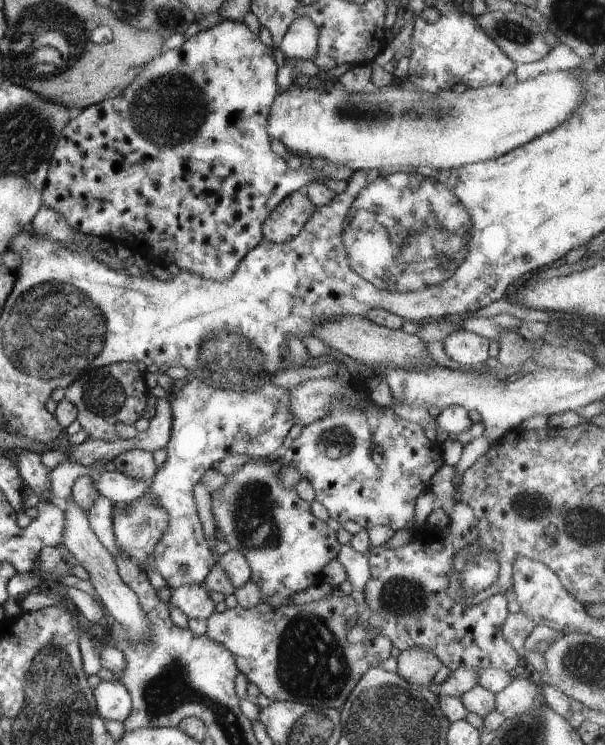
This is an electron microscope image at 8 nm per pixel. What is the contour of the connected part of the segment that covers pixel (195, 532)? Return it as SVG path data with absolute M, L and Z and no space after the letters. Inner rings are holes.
M198 378L181 381L170 394L172 430L166 444L167 460L151 483L152 498L168 512L164 538L148 554L148 564L162 574L172 590L184 584L202 584L216 556L208 548L194 500L194 486L209 468L214 468L229 455L246 454L264 458L288 436L296 418L290 408L290 389L274 383L262 384L257 391L214 388ZM184 570L187 572L184 573Z

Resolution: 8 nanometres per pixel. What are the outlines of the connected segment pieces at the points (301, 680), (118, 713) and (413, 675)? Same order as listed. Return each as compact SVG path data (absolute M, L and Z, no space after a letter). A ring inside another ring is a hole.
M336 588L336 592L332 592L330 596L322 600L301 605L293 604L280 606L280 608L267 604L259 604L252 608L242 608L236 605L222 613L214 611L214 614L207 618L205 634L234 654L238 670L248 678L249 682L256 684L260 692L271 701L292 701L308 704L314 708L326 706L326 708L339 710L348 700L358 680L368 670L388 660L393 647L392 642L386 636L371 636L368 640L349 643L348 632L359 619L355 600L340 588Z
M114 678L101 681L93 690L96 712L108 720L124 722L132 714L133 700L128 689Z
M415 648L400 652L397 661L398 674L418 687L430 686L436 672L444 666L431 652Z

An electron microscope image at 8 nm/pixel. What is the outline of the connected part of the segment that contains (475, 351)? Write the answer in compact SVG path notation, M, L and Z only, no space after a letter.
M464 329L455 330L442 341L448 358L464 364L484 364L490 354L490 340Z

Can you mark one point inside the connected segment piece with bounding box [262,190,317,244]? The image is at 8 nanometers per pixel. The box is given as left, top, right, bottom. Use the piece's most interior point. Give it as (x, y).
(286, 221)

